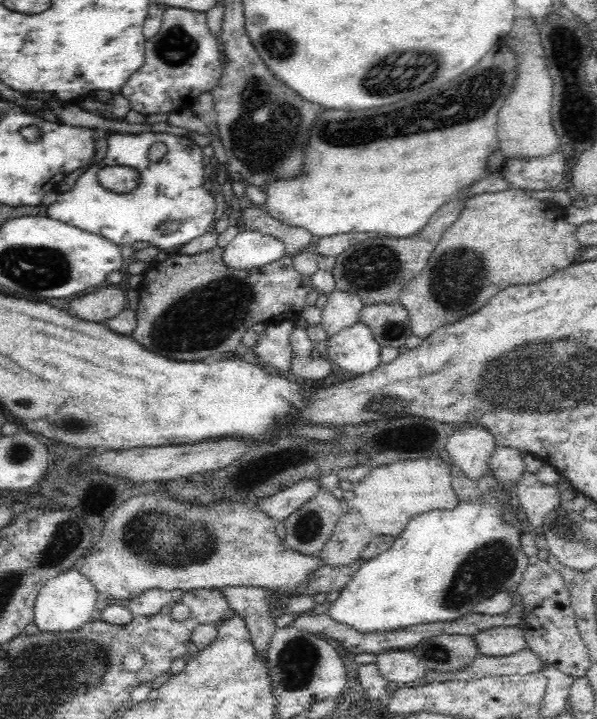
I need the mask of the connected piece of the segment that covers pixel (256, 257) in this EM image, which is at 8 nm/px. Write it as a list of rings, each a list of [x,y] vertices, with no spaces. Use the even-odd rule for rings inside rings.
[[[246,229],[223,248],[222,258],[226,267],[248,271],[278,261],[285,254],[280,240]]]

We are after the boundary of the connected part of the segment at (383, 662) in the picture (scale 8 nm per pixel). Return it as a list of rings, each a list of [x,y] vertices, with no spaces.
[[[386,650],[377,655],[378,671],[388,682],[412,683],[424,677],[427,668],[410,650]]]

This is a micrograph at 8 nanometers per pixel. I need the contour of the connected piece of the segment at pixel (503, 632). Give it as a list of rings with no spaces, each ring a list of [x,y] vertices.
[[[497,626],[473,635],[480,655],[507,657],[527,648],[524,631],[518,626]]]

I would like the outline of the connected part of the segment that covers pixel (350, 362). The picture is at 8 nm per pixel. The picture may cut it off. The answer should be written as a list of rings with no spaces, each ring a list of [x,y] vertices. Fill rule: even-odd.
[[[358,322],[334,335],[326,340],[327,359],[338,364],[342,372],[354,372],[357,376],[381,365],[381,347],[370,327]]]

